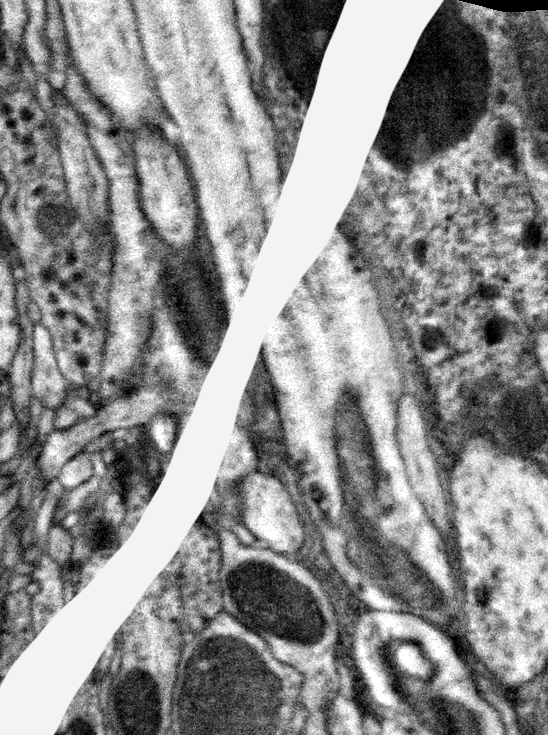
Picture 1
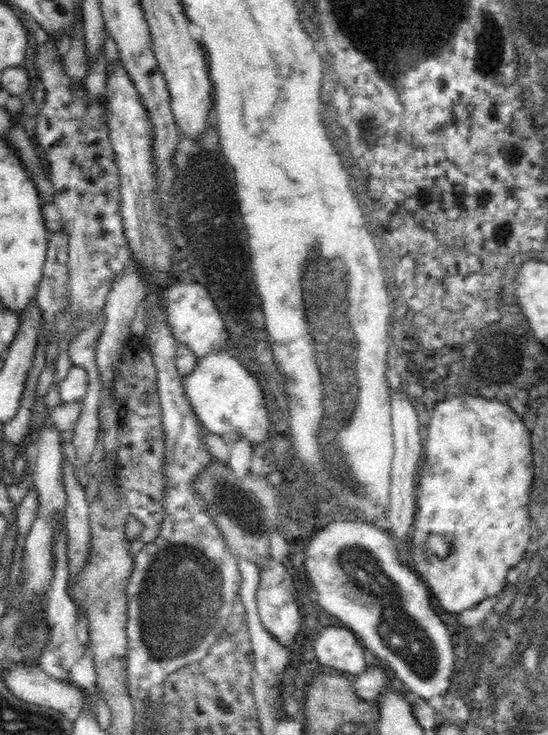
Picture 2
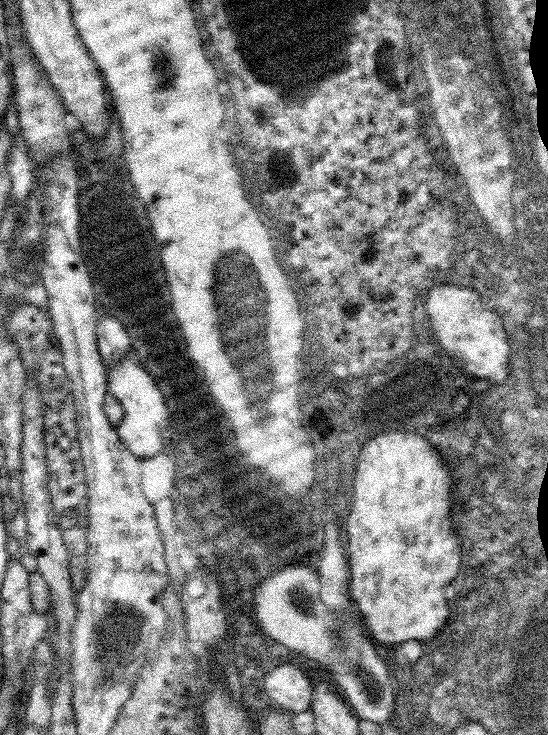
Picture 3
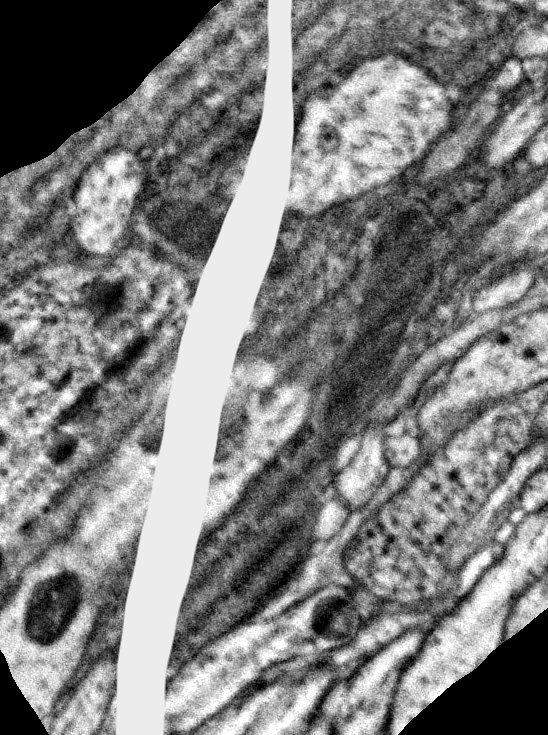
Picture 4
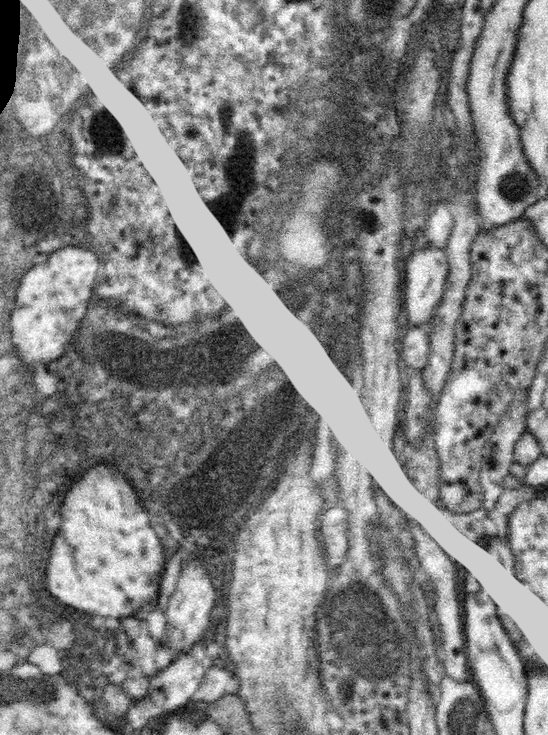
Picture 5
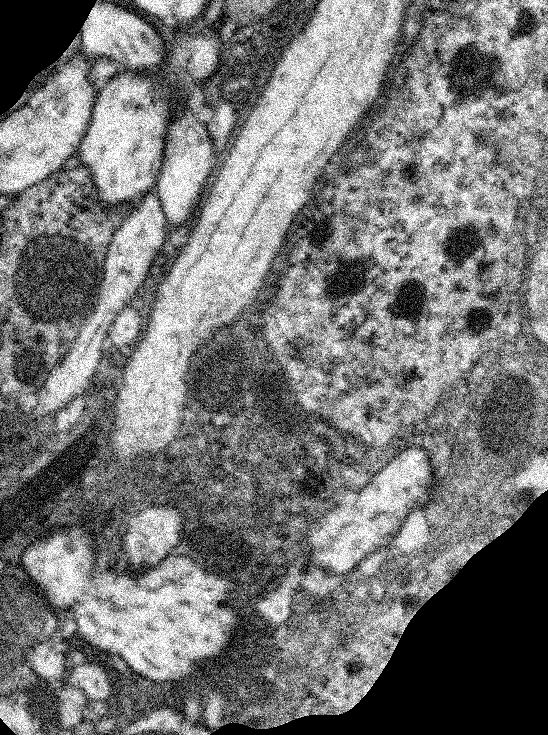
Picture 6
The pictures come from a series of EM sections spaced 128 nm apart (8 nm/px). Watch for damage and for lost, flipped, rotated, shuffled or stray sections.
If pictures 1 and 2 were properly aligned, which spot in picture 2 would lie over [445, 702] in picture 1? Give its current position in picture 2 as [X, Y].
[387, 613]

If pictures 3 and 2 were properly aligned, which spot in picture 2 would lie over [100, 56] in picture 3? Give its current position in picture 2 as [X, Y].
[201, 12]

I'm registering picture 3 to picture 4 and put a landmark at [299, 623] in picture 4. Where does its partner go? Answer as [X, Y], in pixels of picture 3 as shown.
[44, 221]

